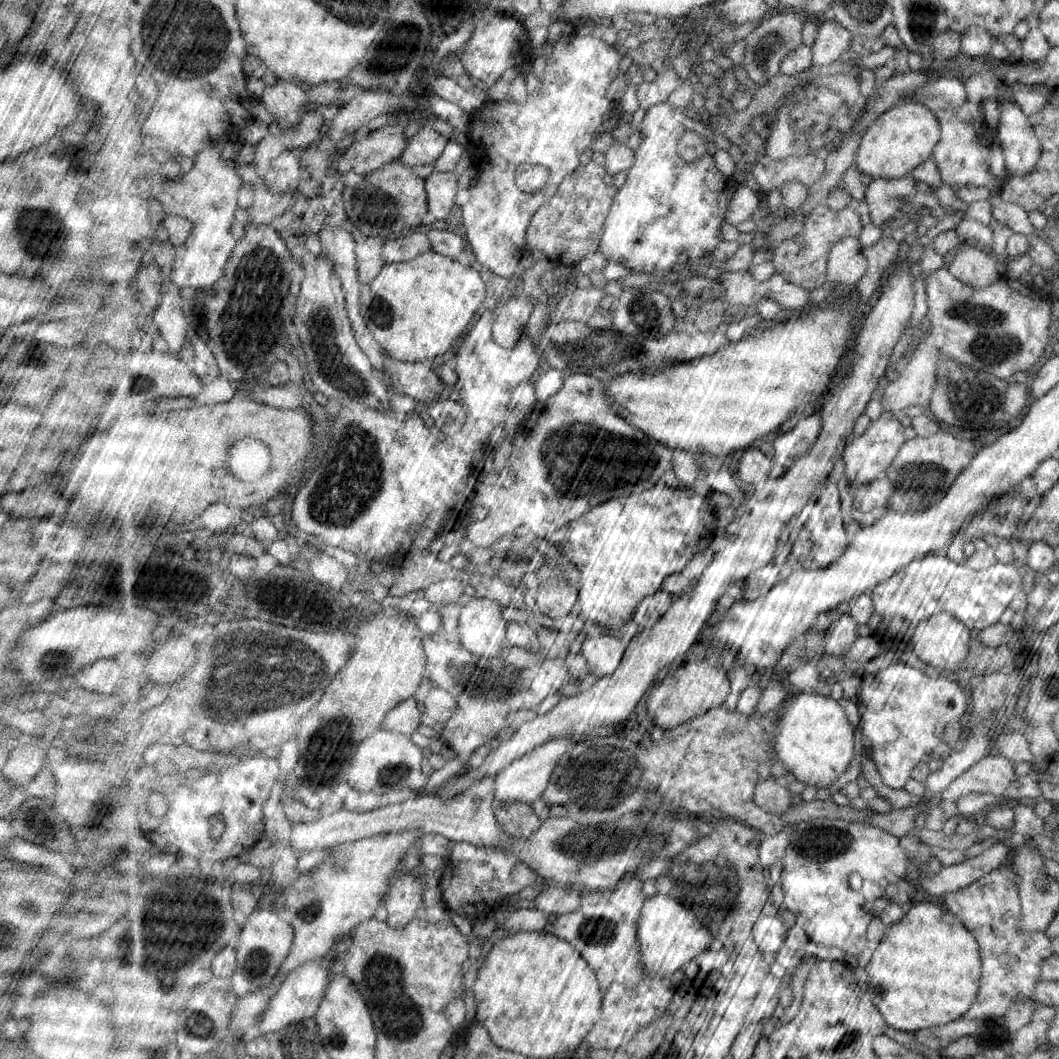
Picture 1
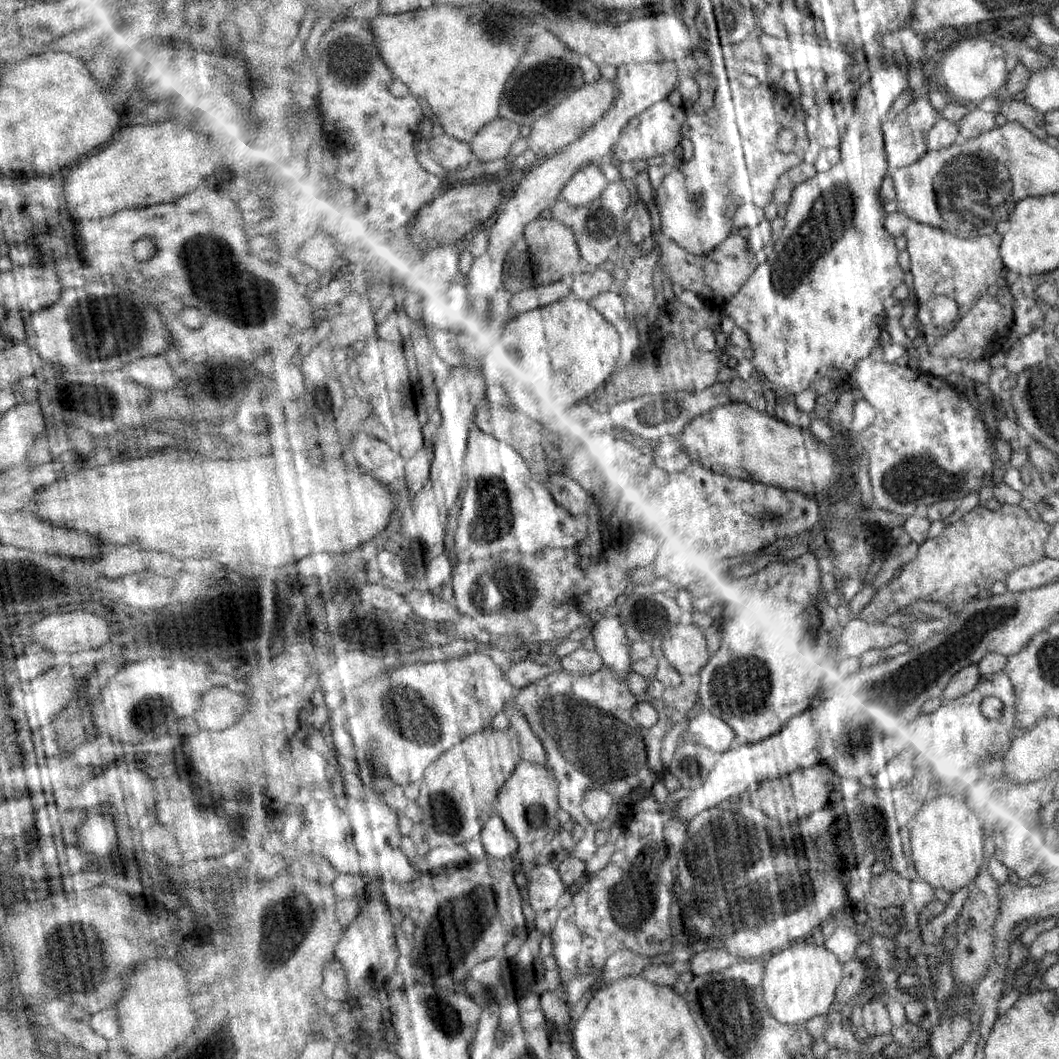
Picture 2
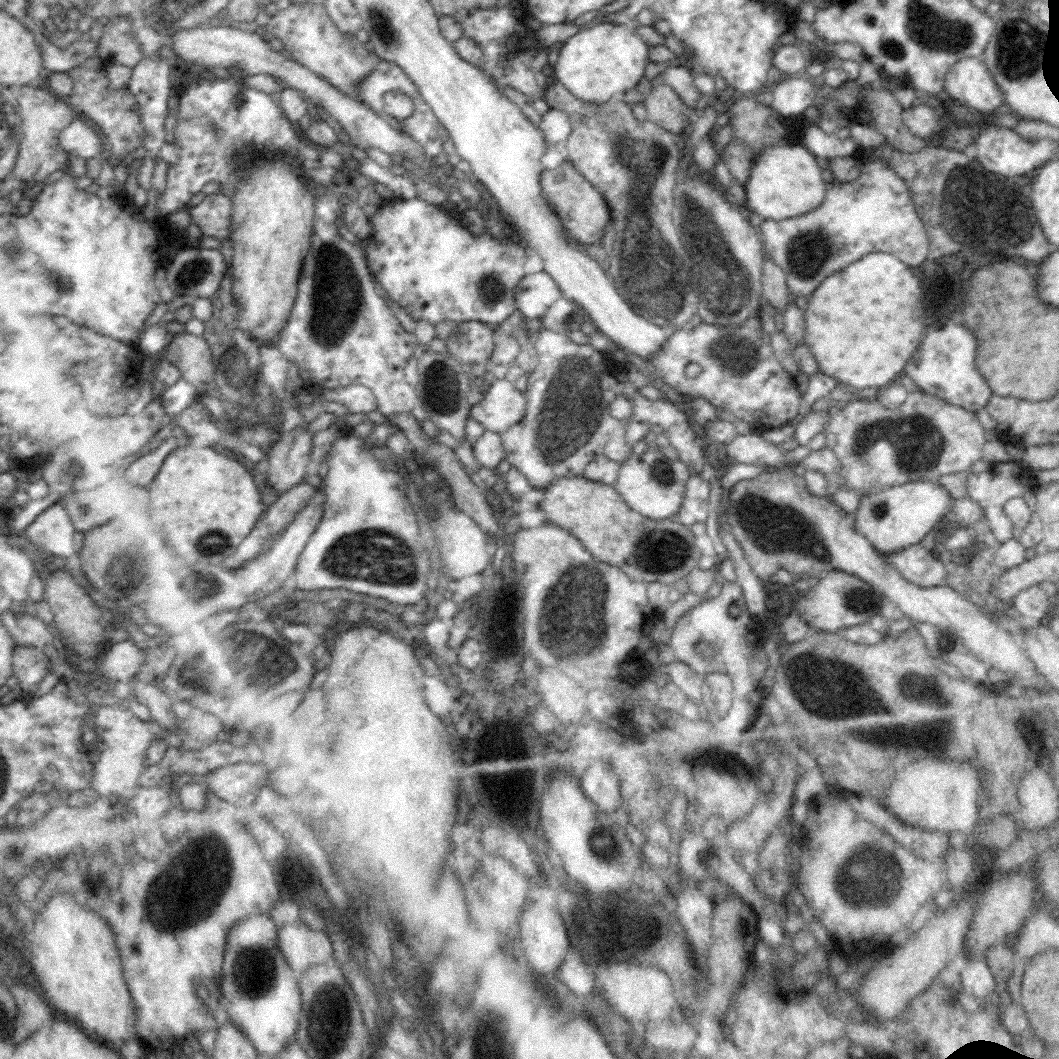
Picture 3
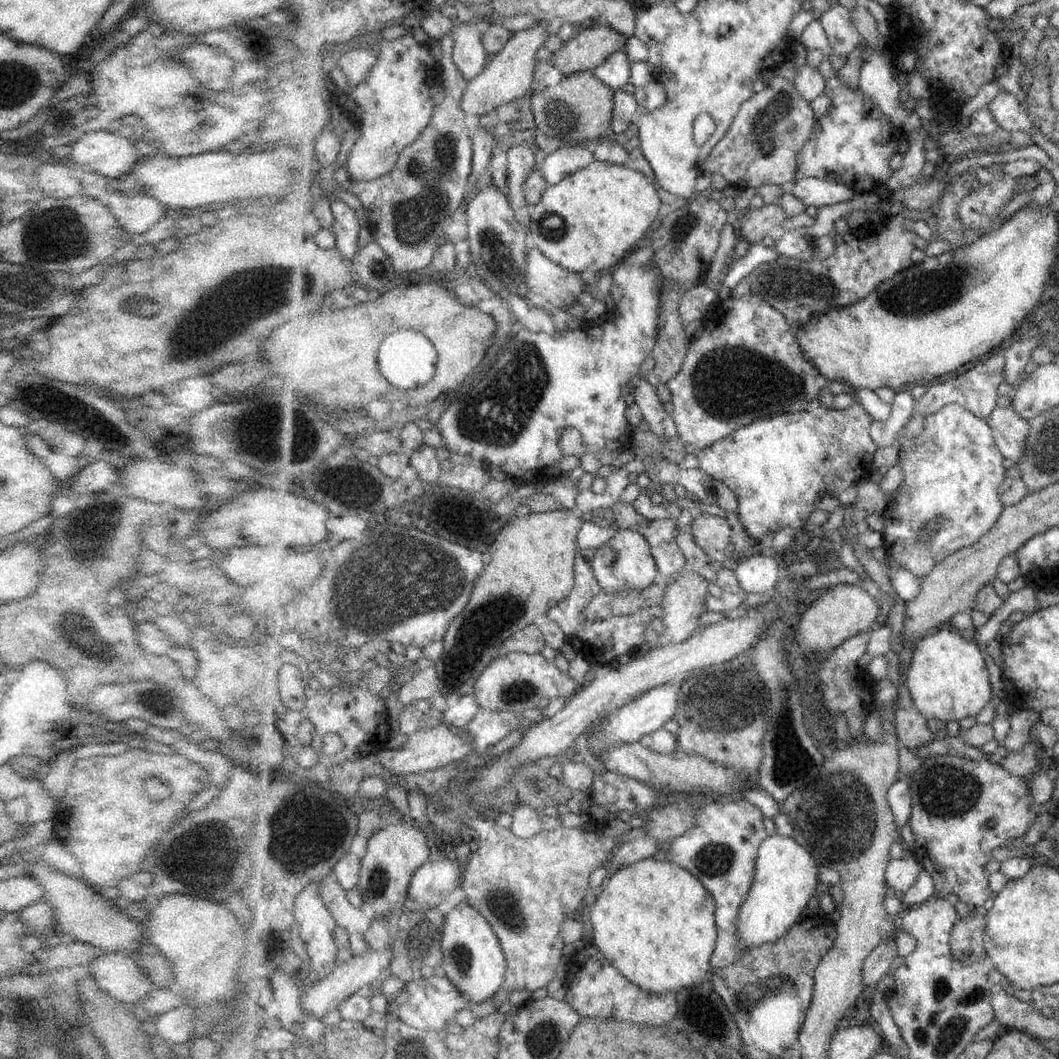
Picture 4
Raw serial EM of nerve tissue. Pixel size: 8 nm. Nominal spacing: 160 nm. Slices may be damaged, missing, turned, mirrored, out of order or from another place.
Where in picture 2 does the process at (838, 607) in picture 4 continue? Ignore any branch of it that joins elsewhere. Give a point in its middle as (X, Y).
(795, 797)

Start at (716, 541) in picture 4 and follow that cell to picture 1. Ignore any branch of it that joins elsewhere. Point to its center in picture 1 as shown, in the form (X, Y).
(556, 598)

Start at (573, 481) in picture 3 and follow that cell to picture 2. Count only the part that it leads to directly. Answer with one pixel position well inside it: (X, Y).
(459, 793)

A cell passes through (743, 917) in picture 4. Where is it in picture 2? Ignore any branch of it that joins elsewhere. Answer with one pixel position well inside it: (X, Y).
(801, 982)

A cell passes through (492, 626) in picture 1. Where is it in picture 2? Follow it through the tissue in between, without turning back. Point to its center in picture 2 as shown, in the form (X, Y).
(610, 637)

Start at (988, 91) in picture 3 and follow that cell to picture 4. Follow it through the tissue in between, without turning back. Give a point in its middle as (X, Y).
(852, 1048)

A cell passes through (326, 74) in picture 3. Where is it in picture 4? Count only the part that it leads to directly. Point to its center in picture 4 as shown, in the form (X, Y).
(1049, 386)

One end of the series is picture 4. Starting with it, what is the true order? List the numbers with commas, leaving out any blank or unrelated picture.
4, 1, 3, 2

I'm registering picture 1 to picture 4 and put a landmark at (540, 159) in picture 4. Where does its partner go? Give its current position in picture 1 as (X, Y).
(358, 250)

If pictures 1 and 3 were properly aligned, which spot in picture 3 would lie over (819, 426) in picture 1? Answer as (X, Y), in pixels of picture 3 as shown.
(281, 94)

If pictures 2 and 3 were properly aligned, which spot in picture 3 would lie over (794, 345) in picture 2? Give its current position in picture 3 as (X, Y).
(157, 274)

